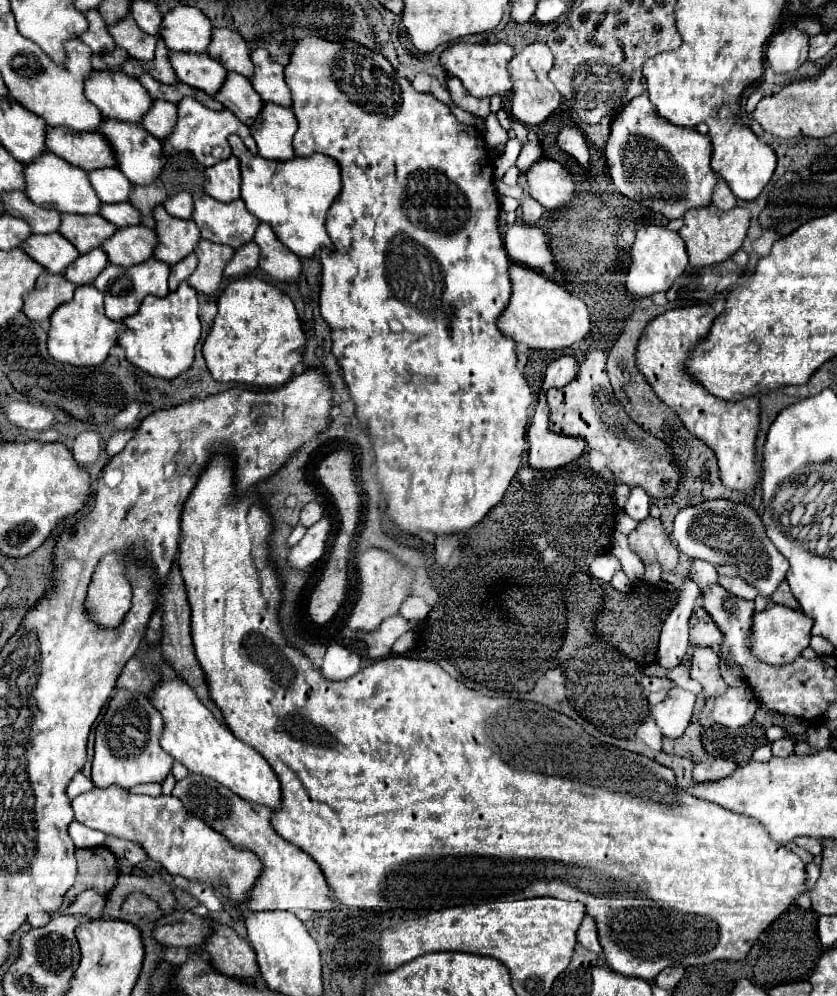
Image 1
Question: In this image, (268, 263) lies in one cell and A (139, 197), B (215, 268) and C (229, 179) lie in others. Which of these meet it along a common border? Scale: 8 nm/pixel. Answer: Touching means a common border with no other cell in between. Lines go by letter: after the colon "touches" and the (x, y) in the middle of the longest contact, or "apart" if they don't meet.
A: apart
B: apart
C: apart

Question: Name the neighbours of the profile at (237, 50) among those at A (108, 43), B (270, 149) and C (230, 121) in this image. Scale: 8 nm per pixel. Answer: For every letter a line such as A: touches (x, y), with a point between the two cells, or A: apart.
A: apart
B: apart
C: apart

